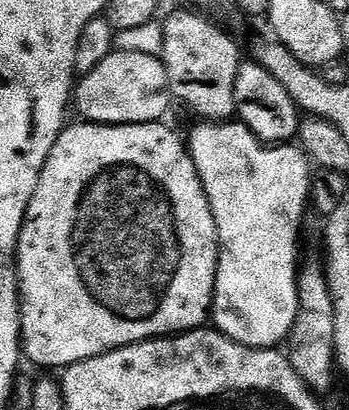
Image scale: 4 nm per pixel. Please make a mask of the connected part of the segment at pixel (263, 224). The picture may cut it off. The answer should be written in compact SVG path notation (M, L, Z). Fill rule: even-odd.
M200 123L192 133L190 152L193 161L198 163L200 180L204 183L204 190L208 202L212 205L212 214L216 216L216 236L220 239L221 255L220 266L216 269L216 292L212 298L211 320L219 332L225 333L231 341L240 345L249 345L252 349L270 349L287 342L296 317L300 313L300 287L298 284L298 264L296 265L296 240L300 237L300 216L304 213L304 205L309 204L310 190L312 188L313 170L310 162L304 155L303 149L292 143L276 143L269 147L258 143L242 123Z

